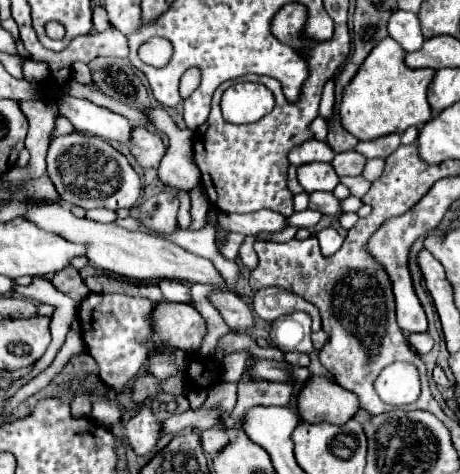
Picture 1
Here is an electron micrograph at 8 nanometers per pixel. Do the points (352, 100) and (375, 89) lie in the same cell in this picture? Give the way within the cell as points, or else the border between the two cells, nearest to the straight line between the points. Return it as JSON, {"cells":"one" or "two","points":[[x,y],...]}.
{"cells":"one","points":[[364,95]]}

